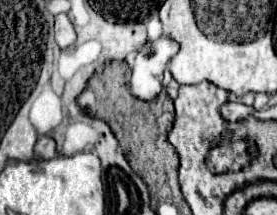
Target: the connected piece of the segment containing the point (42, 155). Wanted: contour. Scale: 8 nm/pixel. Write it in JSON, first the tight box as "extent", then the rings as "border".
{"extent":[35,136,57,160],"border":[[[39,136],[37,146],[35,146],[35,158],[39,160],[51,160],[57,154],[55,150],[55,140],[49,136]]]}

